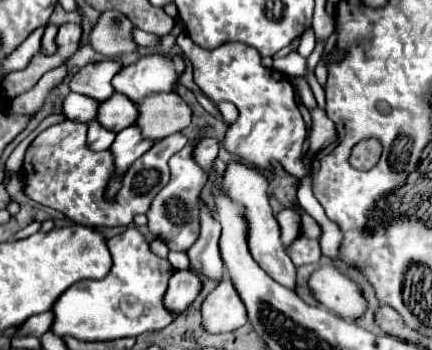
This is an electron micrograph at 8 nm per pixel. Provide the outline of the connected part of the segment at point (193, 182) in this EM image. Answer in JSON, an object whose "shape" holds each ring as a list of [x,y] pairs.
{"shape":[[[187,144],[181,152],[177,152],[171,160],[169,160],[169,170],[171,170],[171,180],[169,184],[153,198],[151,208],[147,212],[149,224],[147,228],[151,230],[151,234],[155,234],[157,238],[161,238],[169,250],[189,250],[191,244],[195,244],[195,240],[199,238],[199,194],[207,182],[205,172],[193,162],[191,158],[191,150],[193,144]]]}

